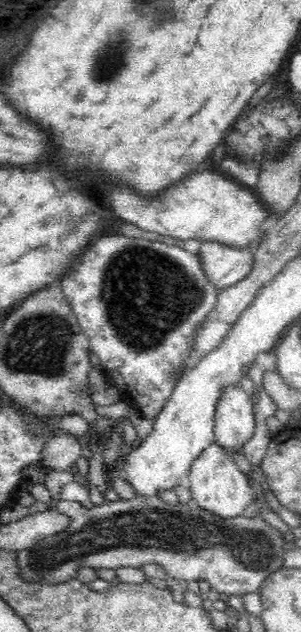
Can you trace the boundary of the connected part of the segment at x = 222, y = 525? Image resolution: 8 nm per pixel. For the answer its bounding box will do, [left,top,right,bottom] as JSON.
[16,496,284,598]

